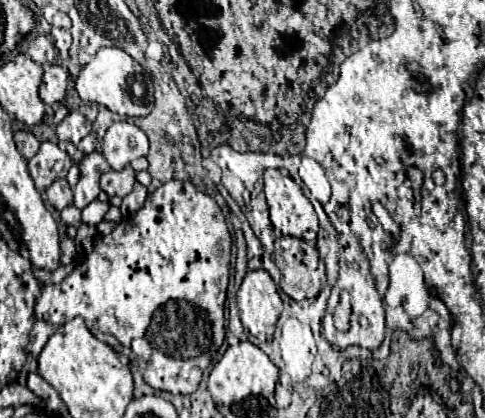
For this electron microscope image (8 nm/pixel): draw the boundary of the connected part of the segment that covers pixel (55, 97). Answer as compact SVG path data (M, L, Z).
M44 65L44 79L40 85L40 99L46 105L58 103L66 97L68 71L60 65Z

